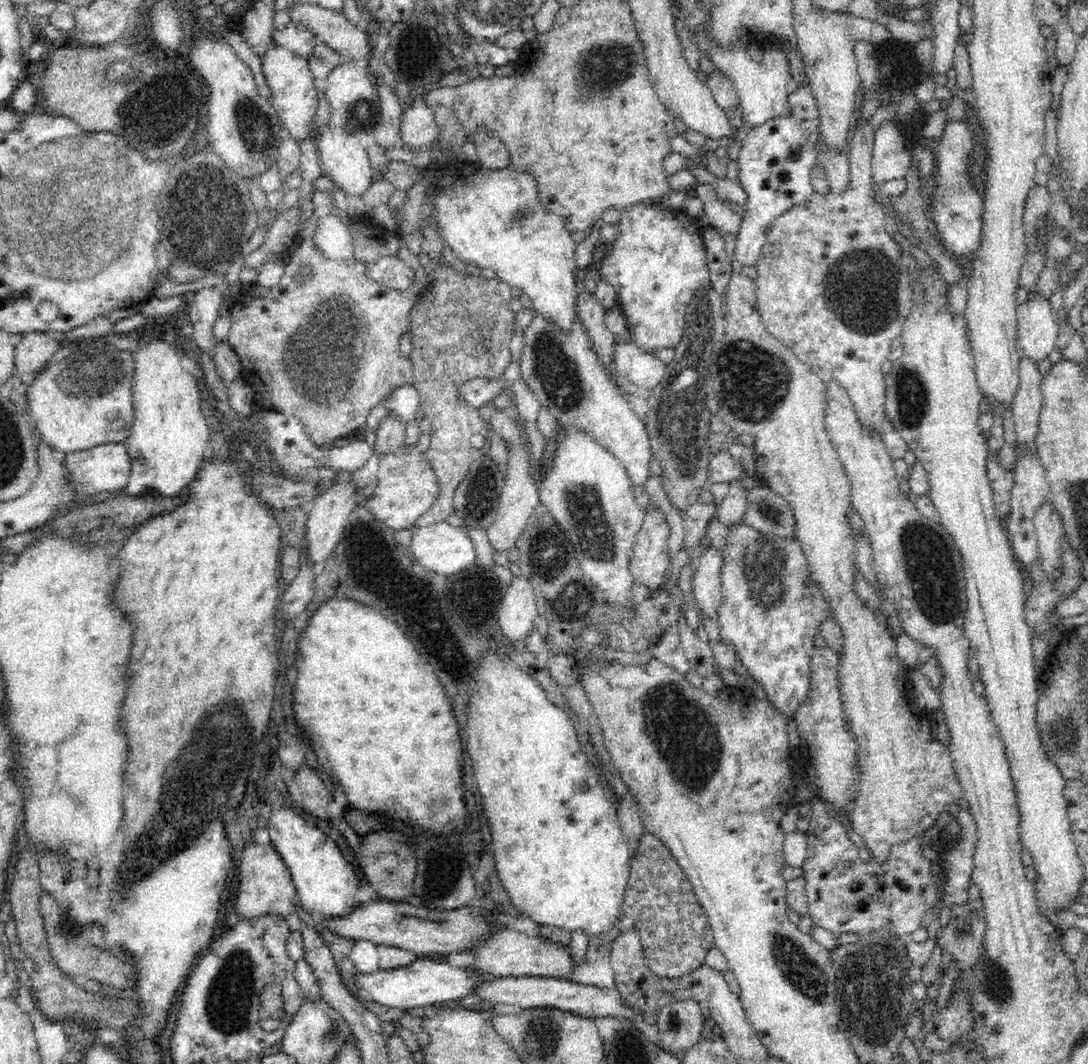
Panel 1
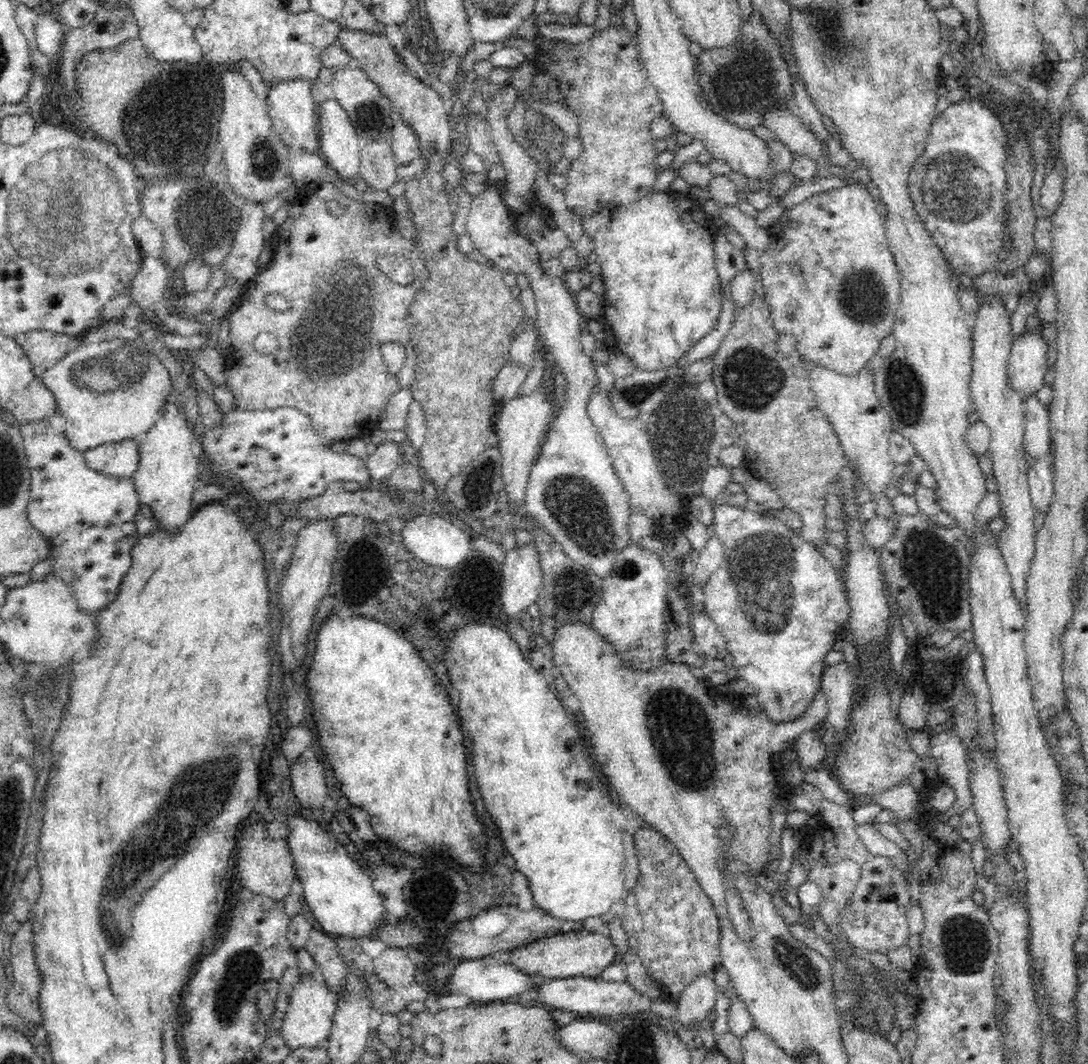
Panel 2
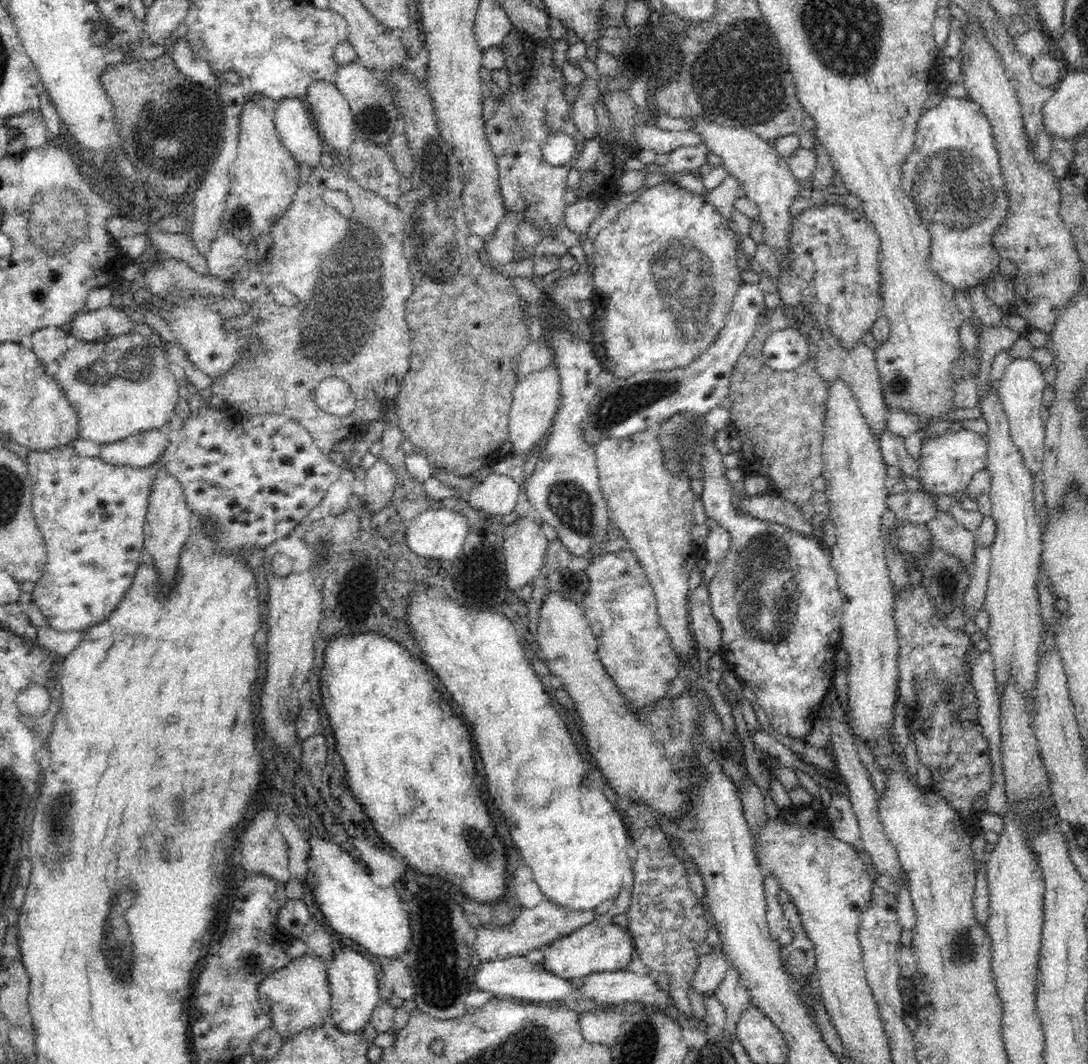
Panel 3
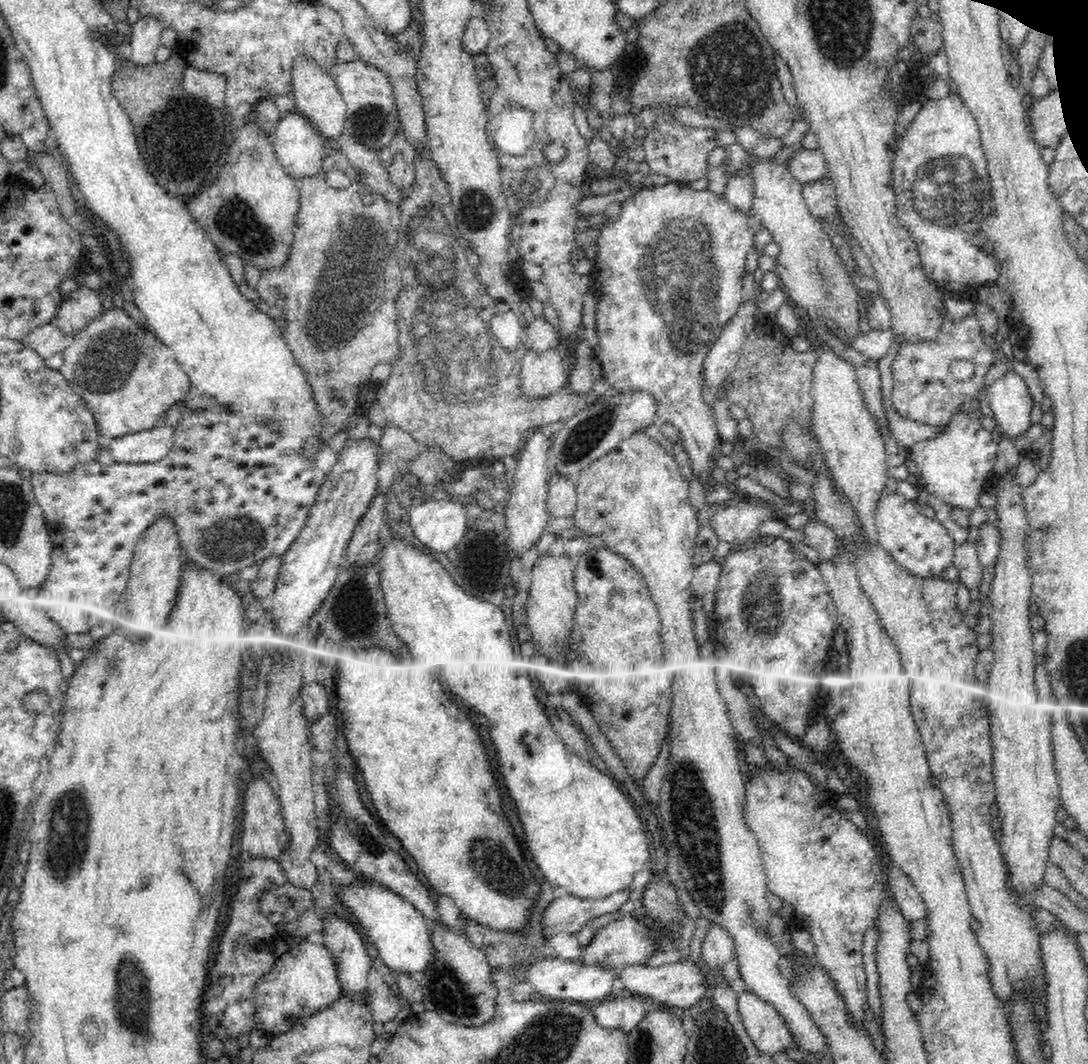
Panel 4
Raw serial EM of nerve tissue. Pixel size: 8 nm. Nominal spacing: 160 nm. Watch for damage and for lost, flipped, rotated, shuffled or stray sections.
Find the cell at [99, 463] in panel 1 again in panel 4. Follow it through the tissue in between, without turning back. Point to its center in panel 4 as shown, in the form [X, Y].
[151, 446]

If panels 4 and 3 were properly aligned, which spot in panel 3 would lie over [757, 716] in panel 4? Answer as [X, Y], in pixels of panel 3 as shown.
[753, 716]

